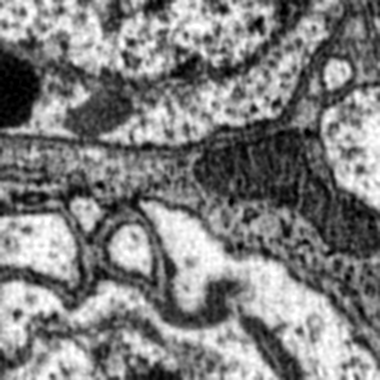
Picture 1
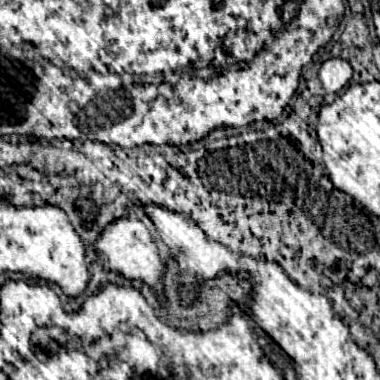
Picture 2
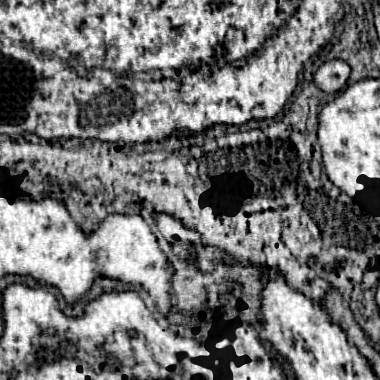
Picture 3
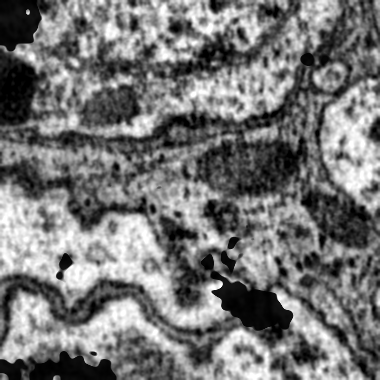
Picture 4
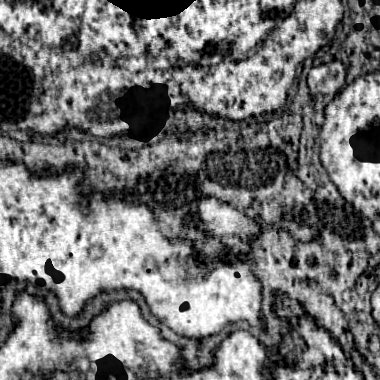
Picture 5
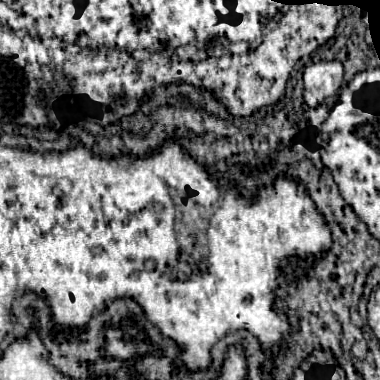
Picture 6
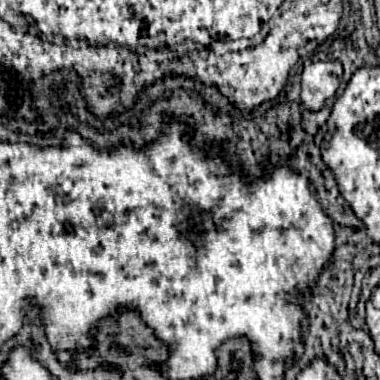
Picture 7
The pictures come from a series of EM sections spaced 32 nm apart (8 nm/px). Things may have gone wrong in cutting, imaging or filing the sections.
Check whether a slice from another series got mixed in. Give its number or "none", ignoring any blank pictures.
none

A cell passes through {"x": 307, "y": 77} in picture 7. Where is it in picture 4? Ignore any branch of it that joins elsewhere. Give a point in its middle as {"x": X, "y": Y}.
{"x": 331, "y": 78}

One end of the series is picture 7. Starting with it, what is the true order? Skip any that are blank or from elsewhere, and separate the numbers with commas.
7, 6, 5, 4, 3, 2, 1

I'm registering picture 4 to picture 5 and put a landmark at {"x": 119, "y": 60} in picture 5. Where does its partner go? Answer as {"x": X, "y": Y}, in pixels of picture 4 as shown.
{"x": 119, "y": 60}

